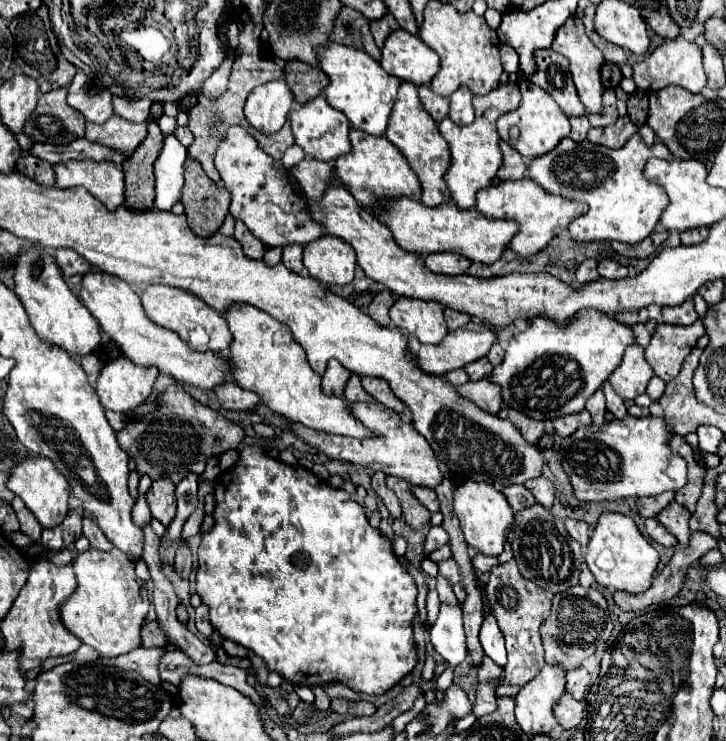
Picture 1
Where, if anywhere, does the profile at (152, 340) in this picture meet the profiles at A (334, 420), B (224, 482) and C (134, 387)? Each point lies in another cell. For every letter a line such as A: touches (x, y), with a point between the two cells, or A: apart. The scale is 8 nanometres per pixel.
A: touches (227, 364)
B: apart
C: touches (140, 364)

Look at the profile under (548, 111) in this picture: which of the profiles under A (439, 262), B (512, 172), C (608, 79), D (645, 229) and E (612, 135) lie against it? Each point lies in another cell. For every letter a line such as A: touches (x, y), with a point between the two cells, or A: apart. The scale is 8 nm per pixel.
A: apart
B: touches (514, 148)
C: apart
D: touches (550, 150)
E: apart

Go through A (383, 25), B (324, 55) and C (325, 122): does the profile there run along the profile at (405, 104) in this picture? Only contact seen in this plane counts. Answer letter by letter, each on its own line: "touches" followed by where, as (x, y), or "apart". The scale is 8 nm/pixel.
A: apart
B: touches (391, 107)
C: apart

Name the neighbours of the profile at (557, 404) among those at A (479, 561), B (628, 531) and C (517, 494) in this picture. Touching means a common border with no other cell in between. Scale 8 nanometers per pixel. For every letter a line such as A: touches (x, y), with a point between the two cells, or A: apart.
A: apart
B: apart
C: apart

